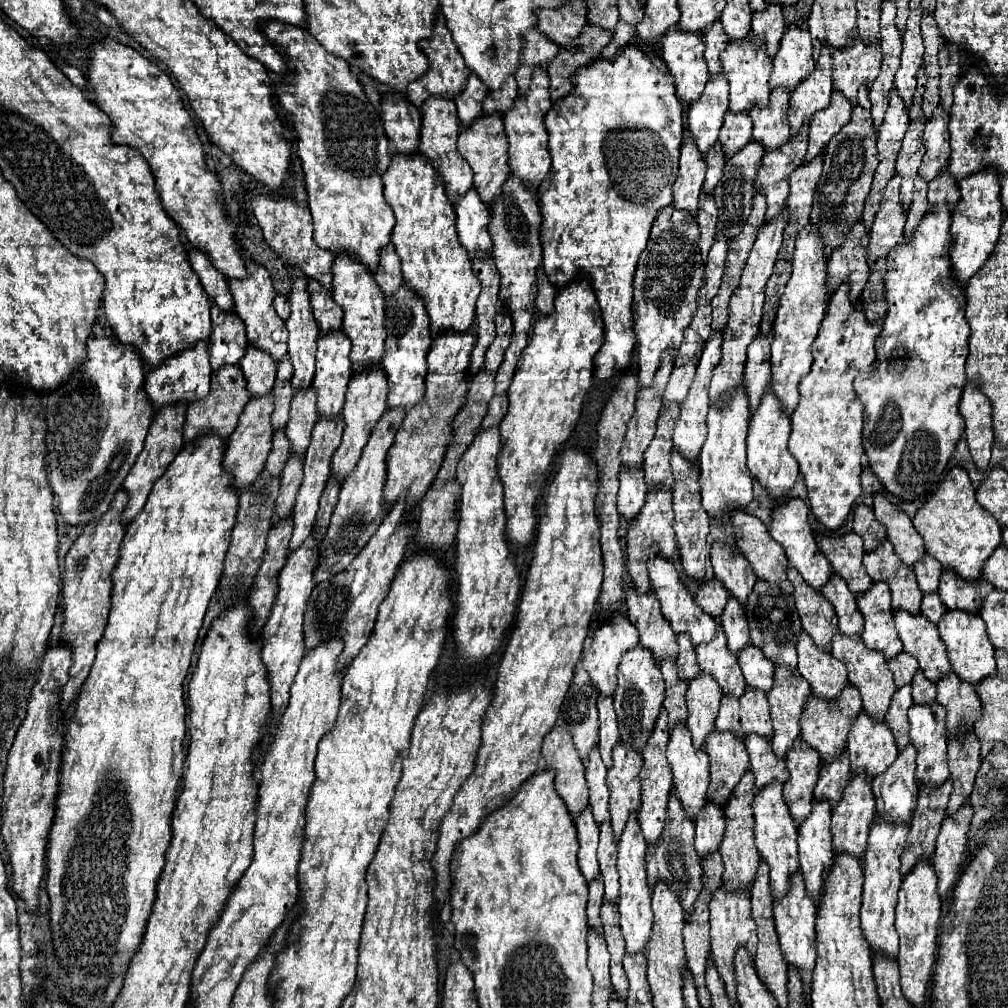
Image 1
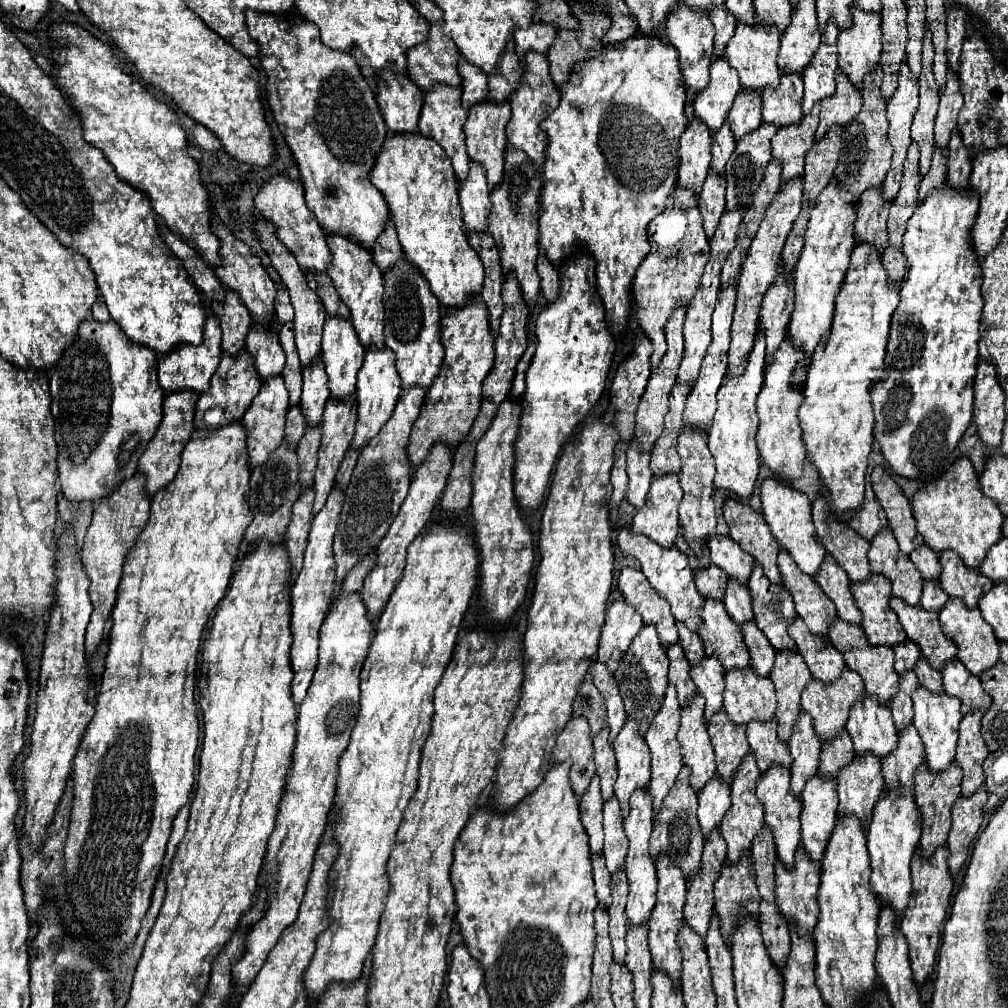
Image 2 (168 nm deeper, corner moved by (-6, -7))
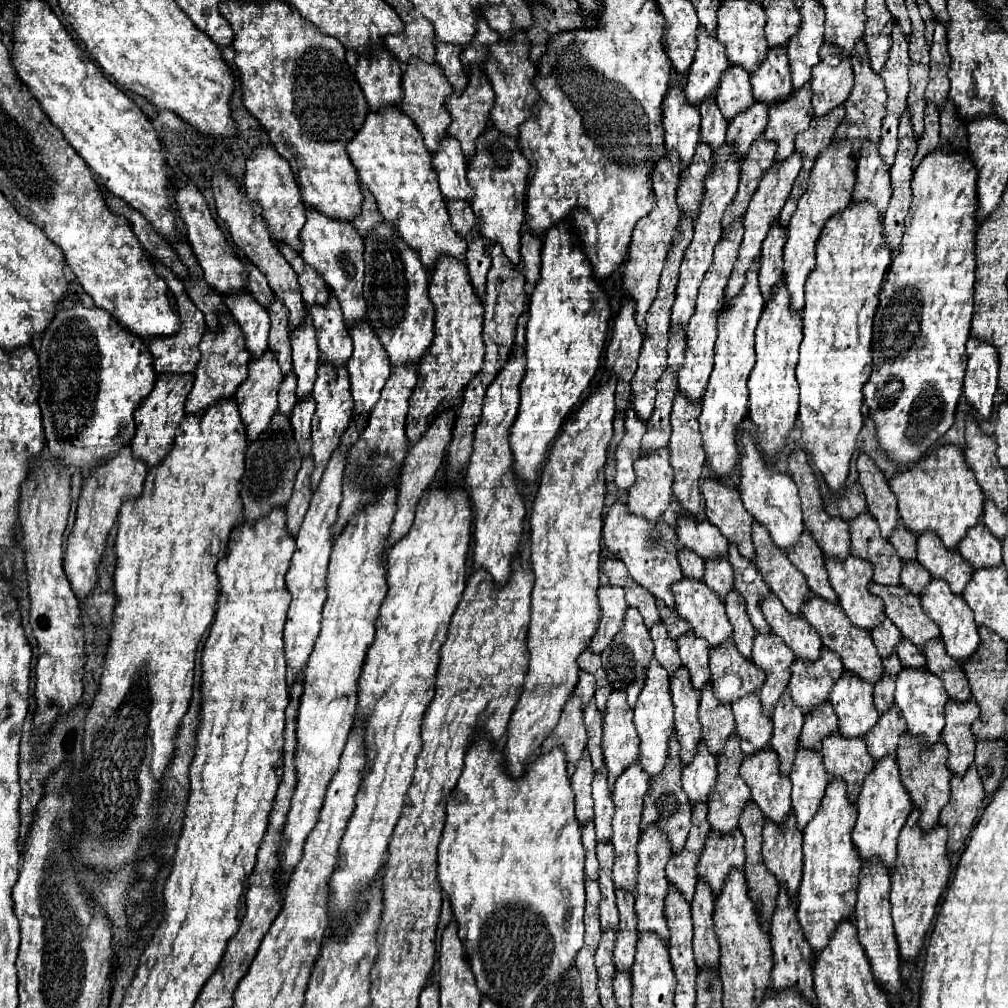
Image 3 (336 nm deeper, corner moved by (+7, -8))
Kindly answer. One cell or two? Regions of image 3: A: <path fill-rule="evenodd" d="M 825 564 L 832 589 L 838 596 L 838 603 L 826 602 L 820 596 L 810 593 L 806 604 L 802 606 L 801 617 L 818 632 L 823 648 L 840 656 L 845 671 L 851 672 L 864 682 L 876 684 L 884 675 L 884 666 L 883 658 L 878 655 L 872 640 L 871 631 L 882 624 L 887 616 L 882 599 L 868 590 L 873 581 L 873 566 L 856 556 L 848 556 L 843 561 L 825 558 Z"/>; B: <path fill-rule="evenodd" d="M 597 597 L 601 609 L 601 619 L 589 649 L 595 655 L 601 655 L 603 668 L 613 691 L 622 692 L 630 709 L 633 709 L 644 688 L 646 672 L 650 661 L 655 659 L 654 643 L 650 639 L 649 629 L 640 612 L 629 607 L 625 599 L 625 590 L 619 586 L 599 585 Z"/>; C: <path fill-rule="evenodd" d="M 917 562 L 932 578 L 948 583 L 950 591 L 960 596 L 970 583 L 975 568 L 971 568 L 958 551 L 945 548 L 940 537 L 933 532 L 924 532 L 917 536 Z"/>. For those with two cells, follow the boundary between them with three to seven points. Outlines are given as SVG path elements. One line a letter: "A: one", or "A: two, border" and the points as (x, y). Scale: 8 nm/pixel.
A: two, border (838, 602), (845, 616), (856, 627), (870, 632)
B: two, border (629, 607), (625, 612), (621, 627), (601, 654)
C: one

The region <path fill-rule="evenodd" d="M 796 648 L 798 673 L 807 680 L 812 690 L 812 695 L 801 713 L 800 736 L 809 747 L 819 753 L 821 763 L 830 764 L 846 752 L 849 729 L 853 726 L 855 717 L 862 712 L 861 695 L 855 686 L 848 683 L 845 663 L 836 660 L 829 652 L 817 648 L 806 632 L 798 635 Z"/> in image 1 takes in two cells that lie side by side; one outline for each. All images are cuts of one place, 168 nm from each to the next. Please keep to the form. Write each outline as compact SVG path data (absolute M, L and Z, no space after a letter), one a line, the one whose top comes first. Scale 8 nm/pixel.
M804 631L798 635L796 648L798 673L807 680L812 695L822 700L837 700L848 685L845 663L836 660L829 652L817 648Z
M848 683L835 701L822 700L811 695L801 713L800 736L809 747L813 747L819 753L821 763L830 764L846 752L849 729L860 712L862 712L861 695L851 683Z

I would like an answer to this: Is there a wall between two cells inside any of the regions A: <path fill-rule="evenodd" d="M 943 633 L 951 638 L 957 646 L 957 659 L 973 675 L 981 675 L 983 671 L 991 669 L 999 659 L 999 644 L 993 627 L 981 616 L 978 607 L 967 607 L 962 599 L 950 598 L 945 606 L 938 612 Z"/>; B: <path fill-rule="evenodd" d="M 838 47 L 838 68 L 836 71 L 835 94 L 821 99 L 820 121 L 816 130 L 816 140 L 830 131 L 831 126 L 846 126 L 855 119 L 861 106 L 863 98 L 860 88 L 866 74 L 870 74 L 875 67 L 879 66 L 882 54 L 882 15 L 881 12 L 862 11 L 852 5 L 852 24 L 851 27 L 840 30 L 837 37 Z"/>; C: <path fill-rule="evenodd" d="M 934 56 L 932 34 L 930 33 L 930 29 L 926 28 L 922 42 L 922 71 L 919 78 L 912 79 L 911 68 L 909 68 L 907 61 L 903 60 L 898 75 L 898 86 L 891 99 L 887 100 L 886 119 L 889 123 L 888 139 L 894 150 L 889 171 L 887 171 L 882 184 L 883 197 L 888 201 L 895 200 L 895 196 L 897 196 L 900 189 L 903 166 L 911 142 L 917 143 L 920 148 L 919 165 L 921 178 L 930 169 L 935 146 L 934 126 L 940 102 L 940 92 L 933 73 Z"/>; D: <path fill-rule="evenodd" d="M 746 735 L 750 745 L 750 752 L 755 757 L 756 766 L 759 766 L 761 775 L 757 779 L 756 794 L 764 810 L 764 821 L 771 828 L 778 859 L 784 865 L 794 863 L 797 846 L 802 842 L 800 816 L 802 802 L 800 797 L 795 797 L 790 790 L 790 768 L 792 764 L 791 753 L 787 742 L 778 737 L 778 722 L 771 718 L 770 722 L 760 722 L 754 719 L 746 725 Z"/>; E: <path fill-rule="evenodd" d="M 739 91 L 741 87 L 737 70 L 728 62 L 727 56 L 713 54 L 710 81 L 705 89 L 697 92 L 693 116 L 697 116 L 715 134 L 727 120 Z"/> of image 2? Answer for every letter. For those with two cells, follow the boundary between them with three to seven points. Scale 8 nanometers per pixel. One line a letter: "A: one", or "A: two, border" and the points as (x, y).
A: one
B: two, border (839, 69), (848, 78), (859, 88)
C: two, border (918, 79), (917, 107), (910, 124), (910, 138), (912, 141)
D: two, border (789, 768), (782, 765), (772, 765), (762, 772)
E: one

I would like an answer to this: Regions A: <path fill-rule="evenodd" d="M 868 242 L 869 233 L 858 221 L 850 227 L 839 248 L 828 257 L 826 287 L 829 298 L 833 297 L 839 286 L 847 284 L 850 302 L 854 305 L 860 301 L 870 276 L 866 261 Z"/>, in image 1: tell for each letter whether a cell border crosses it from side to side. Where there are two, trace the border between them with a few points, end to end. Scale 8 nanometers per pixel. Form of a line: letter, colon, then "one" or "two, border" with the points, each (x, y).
A: one

